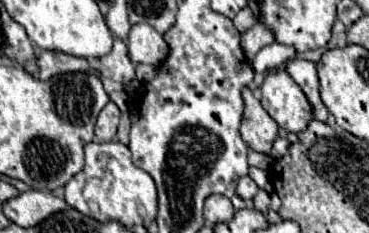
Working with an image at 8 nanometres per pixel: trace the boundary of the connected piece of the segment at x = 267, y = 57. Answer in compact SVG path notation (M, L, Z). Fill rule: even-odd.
M273 43L263 47L251 61L251 67L255 73L269 73L271 69L281 67L285 61L289 61L291 57L295 57L297 51L295 47L289 45L281 45L281 43Z

